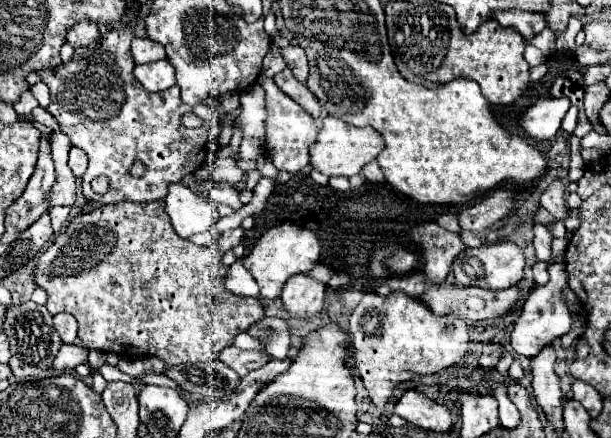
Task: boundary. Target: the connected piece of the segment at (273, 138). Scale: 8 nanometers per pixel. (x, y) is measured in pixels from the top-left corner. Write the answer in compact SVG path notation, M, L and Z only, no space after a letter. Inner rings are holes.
M258 78L258 82L262 84L262 88L266 90L266 142L264 142L264 152L266 156L272 160L272 164L278 170L286 170L286 172L298 172L302 170L308 162L308 150L312 144L316 144L316 134L318 134L318 126L316 120L312 116L308 116L308 112L298 106L290 96L286 96L270 78Z

